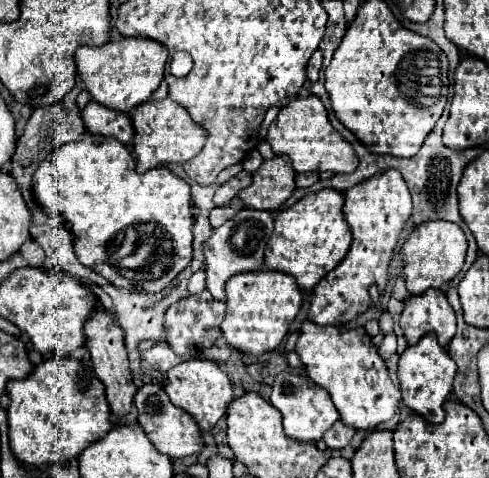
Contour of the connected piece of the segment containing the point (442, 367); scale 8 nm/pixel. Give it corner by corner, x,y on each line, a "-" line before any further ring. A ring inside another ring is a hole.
425,334
417,344
407,346
405,352
399,356
399,382
403,402
417,414
421,414
427,422
439,424
445,418
443,404
453,390
453,378
457,374
457,366
449,352
437,344
433,334

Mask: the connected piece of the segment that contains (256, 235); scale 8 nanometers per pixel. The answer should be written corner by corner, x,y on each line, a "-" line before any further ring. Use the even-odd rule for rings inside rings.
243,208
233,218
229,218
225,224
213,230
209,236
209,242
203,246
205,256
205,274
207,274
207,290
217,300
225,300
225,282
241,272
259,270
263,266
263,252
267,246
267,240
273,232
273,218
269,212

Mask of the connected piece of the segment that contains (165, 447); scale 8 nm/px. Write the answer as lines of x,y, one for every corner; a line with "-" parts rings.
153,382
145,384
143,388
137,390
137,400
135,400
135,408
139,412
139,424
143,426
143,430
147,432
149,440
157,446
157,450
161,450
163,454
169,454
171,458
185,458
185,456
193,456
199,454
205,448
205,442
201,438
201,430
199,426
193,422
193,418
181,410
175,408
171,404
171,400
167,398
165,390

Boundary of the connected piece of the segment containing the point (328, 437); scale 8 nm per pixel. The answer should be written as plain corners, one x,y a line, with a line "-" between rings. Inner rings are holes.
341,420
323,436
323,440
325,440
325,444
331,448
331,450
337,450
337,448
345,448
349,442
351,442
351,438
355,436
355,428
351,428
351,426
345,426

